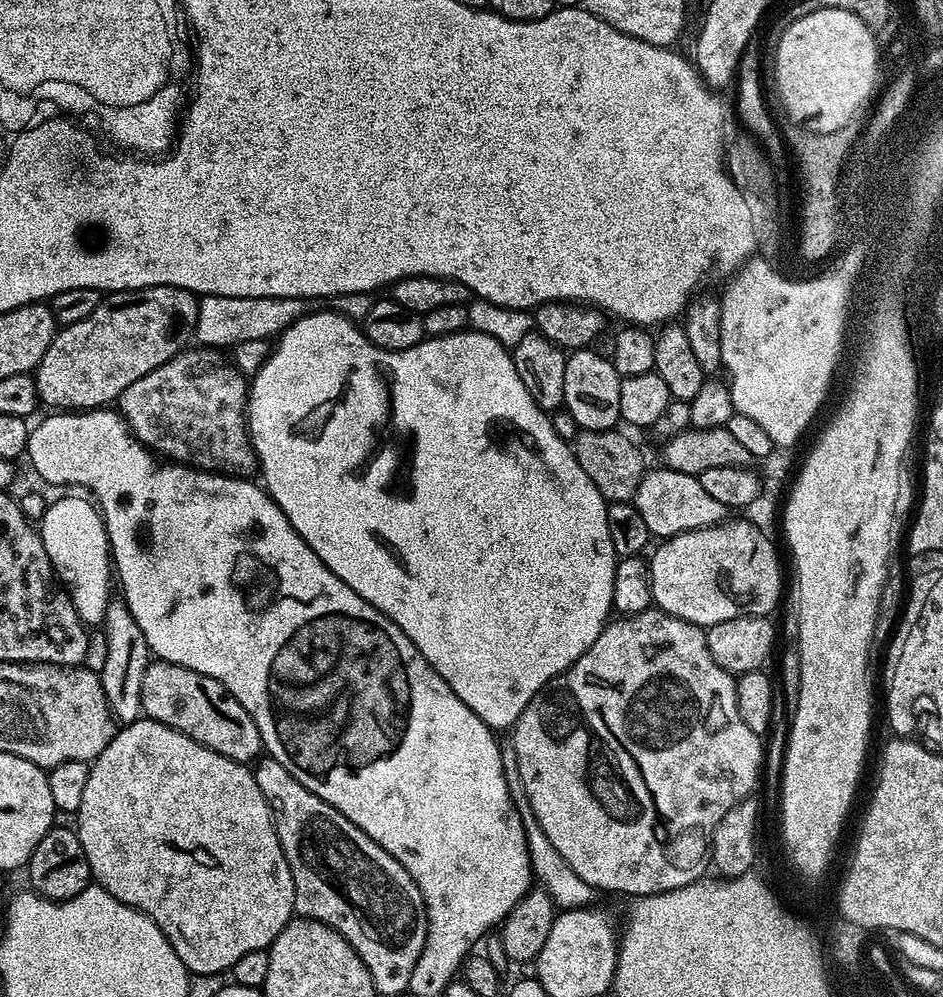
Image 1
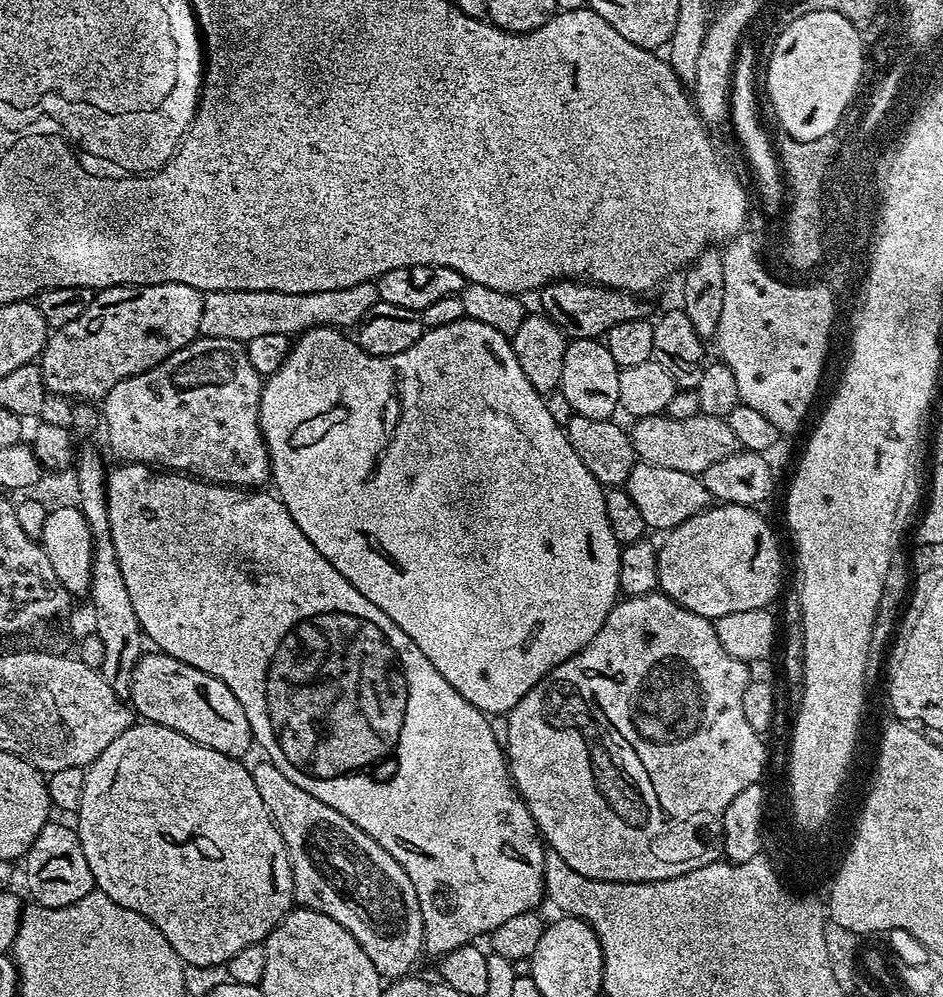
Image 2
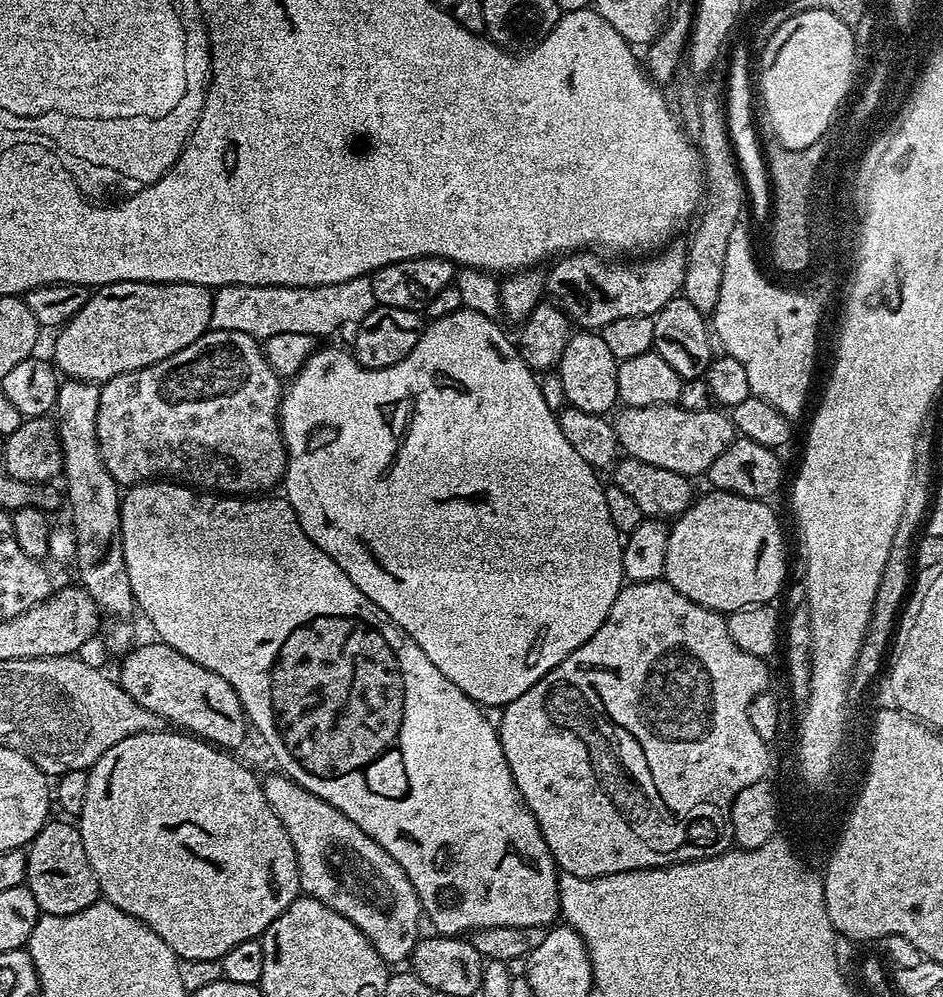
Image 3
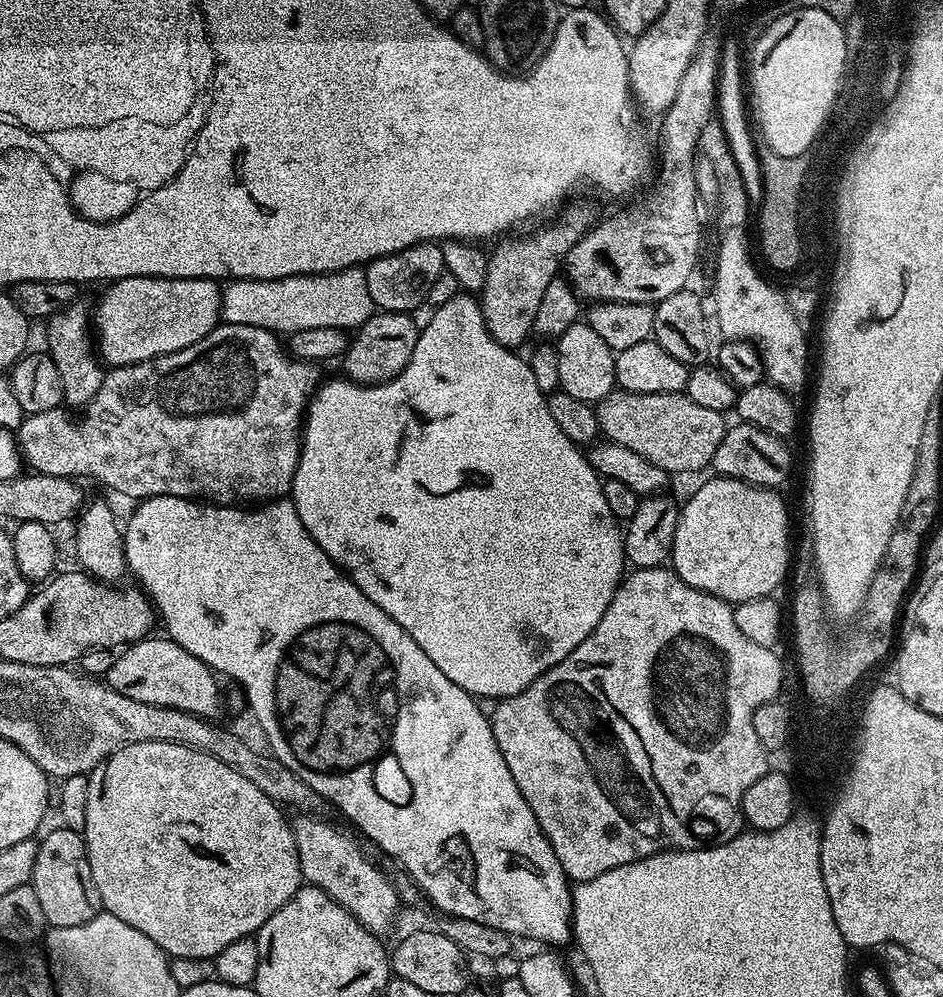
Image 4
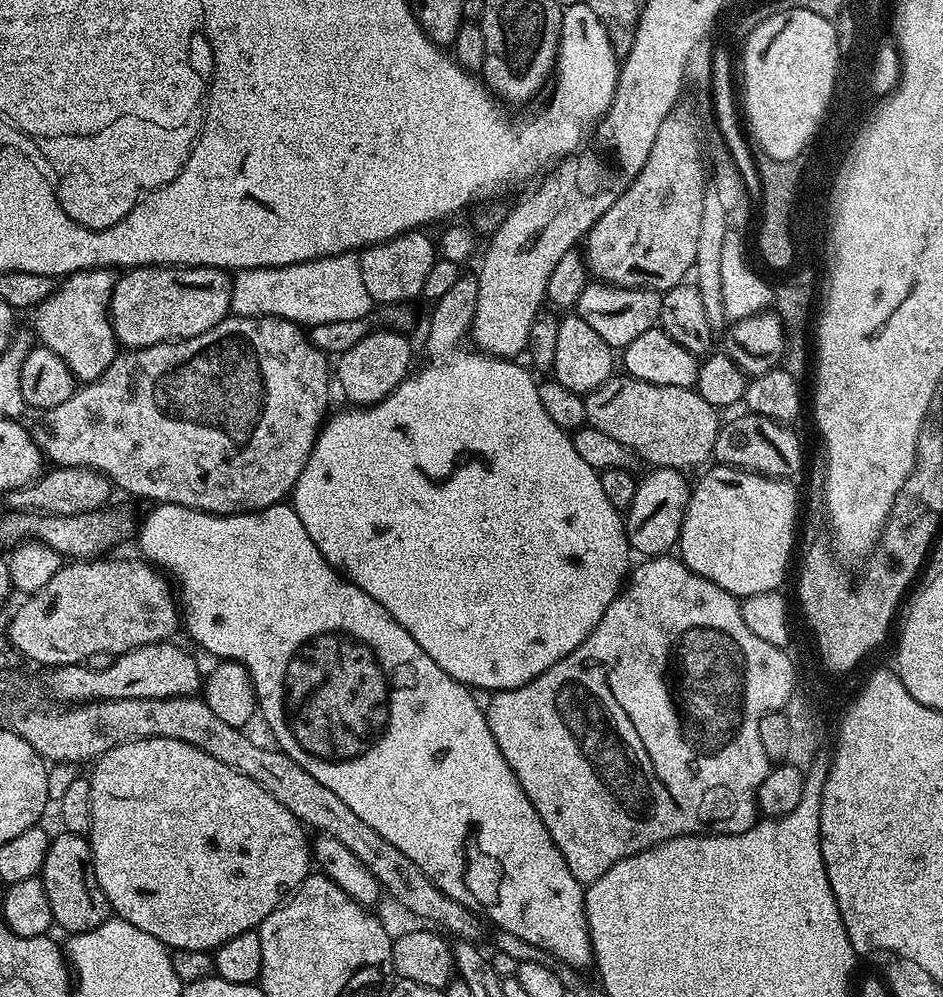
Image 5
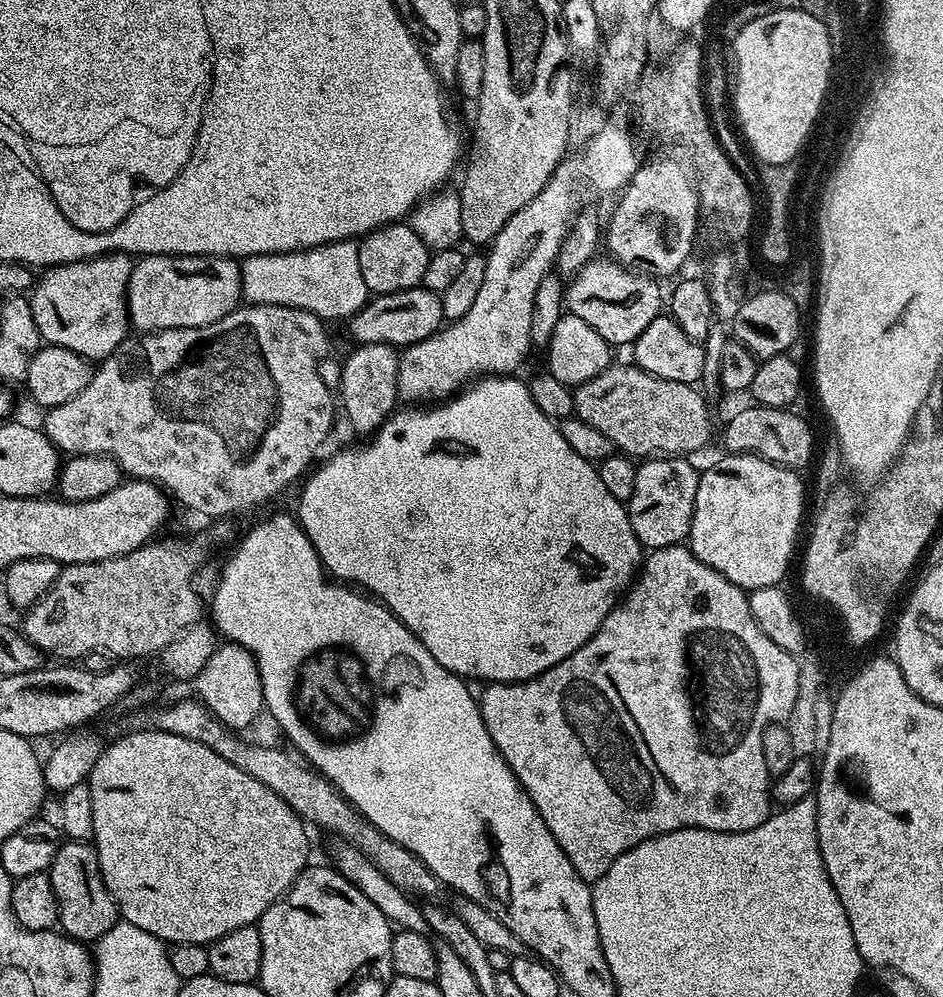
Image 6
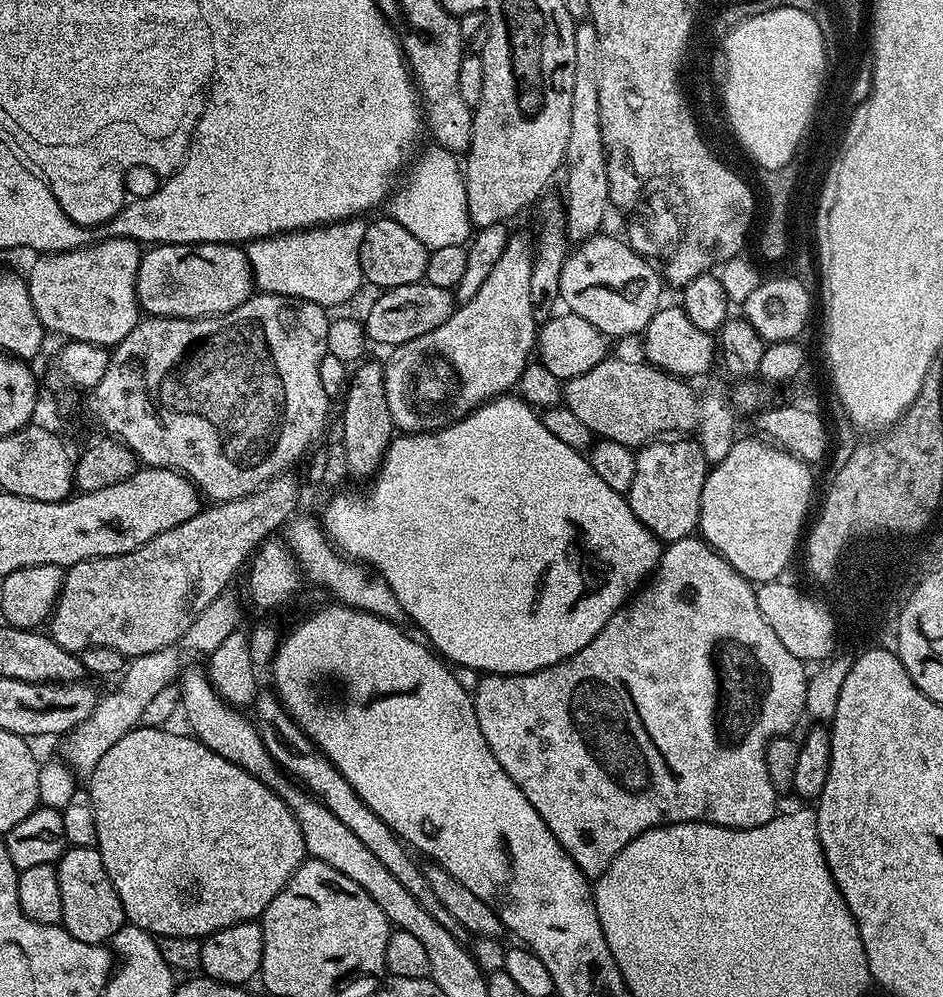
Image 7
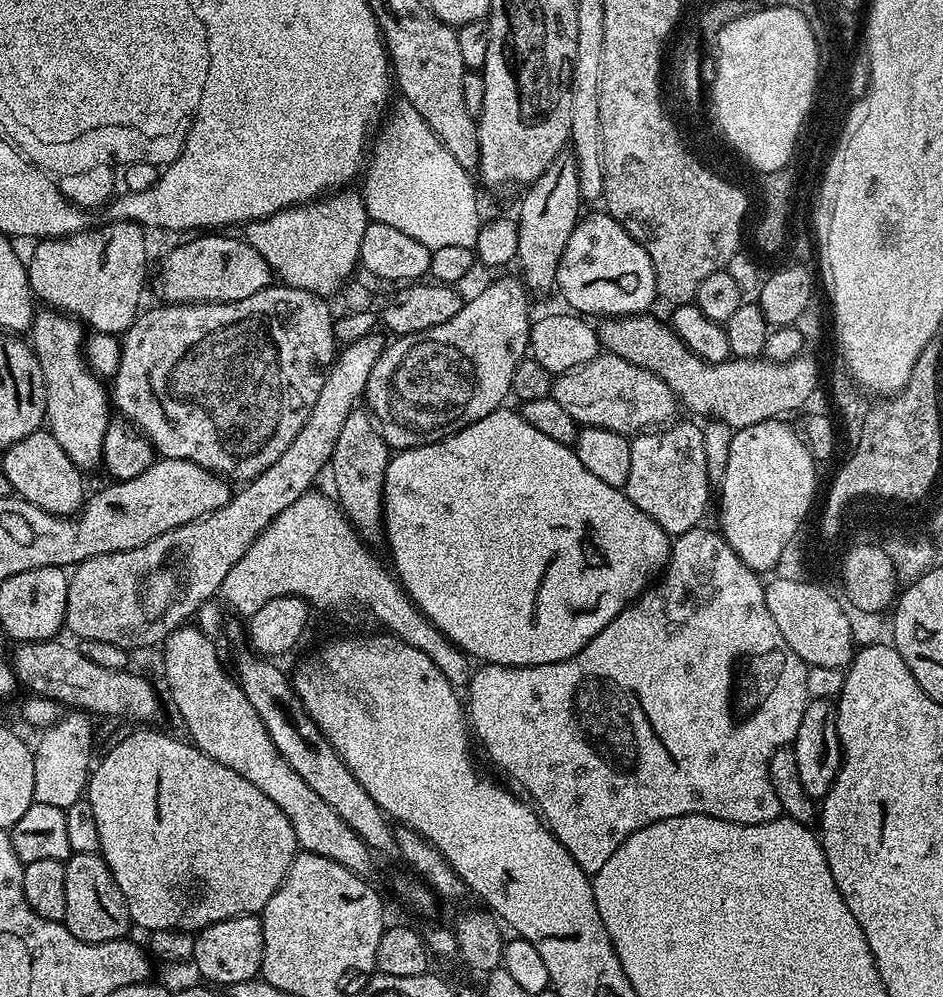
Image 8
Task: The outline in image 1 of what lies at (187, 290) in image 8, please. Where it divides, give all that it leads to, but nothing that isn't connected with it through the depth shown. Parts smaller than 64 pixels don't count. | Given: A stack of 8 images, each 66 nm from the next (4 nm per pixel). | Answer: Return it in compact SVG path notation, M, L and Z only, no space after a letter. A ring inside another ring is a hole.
M154 286L153 288L139 288L133 292L113 292L105 295L101 299L98 307L94 310L94 314L90 314L90 318L82 318L82 322L63 325L50 342L46 354L42 354L40 364L34 370L36 389L40 395L41 405L47 406L49 404L52 407L49 409L52 410L91 410L94 408L103 408L111 405L113 402L119 401L120 396L126 390L126 386L130 386L130 382L138 382L138 378L150 374L150 370L167 364L172 357L178 355L179 352L185 351L186 345L193 339L197 316L197 297L193 293L182 290L181 288L175 288L174 286Z

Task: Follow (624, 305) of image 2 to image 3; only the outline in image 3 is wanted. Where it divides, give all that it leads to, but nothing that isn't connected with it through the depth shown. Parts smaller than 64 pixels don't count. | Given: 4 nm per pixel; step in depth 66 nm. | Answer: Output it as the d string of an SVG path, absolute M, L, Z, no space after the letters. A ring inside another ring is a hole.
M677 246L665 247L663 250L657 253L649 255L647 258L641 259L639 262L633 263L636 264L633 266L633 268L623 268L623 266L620 264L608 264L604 268L603 258L605 259L605 257L603 255L597 254L592 250L581 250L579 252L565 255L563 258L557 259L555 263L553 263L556 265L554 265L552 269L547 269L546 279L544 282L544 291L546 293L547 299L551 301L551 303L557 304L558 307L562 309L566 315L568 315L568 319L572 321L573 325L575 325L575 327L580 330L599 330L606 327L610 322L618 322L622 318L638 318L639 316L653 317L656 315L656 313L664 309L666 305L668 305L668 303L673 300L673 298L681 295L684 286L684 262L686 259L686 252L683 247L676 247Z

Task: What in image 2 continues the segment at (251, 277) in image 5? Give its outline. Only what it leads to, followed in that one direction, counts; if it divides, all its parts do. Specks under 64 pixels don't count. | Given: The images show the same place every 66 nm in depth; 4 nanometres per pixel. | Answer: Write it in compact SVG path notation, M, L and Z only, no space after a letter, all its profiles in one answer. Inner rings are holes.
M372 282L350 286L346 290L322 290L314 294L278 294L266 290L209 292L202 306L200 336L247 342L262 334L286 334L289 338L296 338L312 328L352 330L378 303L379 298L376 285Z

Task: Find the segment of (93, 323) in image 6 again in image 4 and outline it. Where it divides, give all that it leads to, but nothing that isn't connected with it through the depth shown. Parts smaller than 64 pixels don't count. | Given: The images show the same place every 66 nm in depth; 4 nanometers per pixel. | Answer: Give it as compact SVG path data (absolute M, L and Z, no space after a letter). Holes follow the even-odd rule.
M77 302L72 304L66 310L62 310L56 316L47 321L48 327L48 348L52 361L58 366L58 374L62 378L62 390L64 391L64 404L69 409L83 409L98 394L98 386L102 386L104 381L105 369L98 359L97 349L94 347L93 337L90 335L90 312L82 306L83 303Z

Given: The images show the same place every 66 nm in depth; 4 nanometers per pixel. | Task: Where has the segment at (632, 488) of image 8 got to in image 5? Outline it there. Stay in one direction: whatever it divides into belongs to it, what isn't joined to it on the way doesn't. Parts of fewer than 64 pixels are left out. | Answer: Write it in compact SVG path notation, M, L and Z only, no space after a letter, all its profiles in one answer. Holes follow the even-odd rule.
M653 467L639 477L634 502L626 510L626 531L628 546L633 553L641 552L644 558L663 556L671 553L680 543L680 531L688 500L692 497L690 480L678 468Z

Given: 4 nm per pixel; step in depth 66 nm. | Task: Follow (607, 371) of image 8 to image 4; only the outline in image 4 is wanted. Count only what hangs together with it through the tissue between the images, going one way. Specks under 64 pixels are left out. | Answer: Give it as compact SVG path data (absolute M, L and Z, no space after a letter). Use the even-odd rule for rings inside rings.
M614 390L606 398L599 400L595 405L595 410L601 433L611 443L626 446L630 450L634 450L634 454L642 454L642 458L654 462L654 466L662 466L662 470L666 470L669 474L696 472L699 468L707 469L714 458L714 450L718 450L718 442L722 442L726 431L725 417L721 413L705 410L684 392L634 394L633 392Z

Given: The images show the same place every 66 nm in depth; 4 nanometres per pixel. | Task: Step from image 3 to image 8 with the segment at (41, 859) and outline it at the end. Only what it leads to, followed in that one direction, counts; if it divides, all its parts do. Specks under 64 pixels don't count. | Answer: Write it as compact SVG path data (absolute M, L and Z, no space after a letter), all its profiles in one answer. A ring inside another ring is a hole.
M99 852L90 854L71 853L64 861L66 870L66 914L63 923L78 938L87 944L123 940L129 935L128 928L133 927L126 898L110 874L110 866Z

